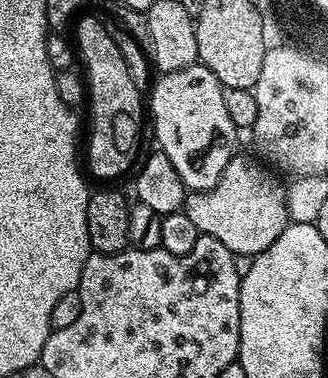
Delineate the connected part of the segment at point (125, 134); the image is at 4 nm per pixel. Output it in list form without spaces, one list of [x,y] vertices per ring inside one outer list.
[[[83,17],[75,22],[74,49],[79,64],[80,61],[84,64],[82,73],[86,78],[86,105],[92,108],[87,172],[92,172],[96,177],[120,177],[131,167],[136,157],[140,116],[146,113],[145,106],[144,109],[140,106],[142,91],[134,87],[134,79],[130,79],[130,70],[126,67],[126,59],[122,59],[122,51],[118,51],[118,43],[110,39],[108,25],[96,17]]]

